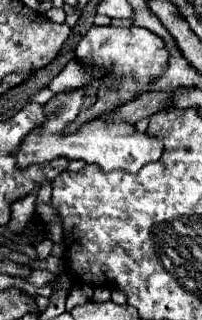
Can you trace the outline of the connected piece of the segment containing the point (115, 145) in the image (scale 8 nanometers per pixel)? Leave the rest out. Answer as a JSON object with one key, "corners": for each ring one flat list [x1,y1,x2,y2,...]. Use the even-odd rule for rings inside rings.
{"corners":[[97,82,85,84,85,86,81,86,81,88,73,90,73,92,55,94,45,104,45,112,47,112,49,120,23,140,21,150,17,152,17,164,21,168,25,168,25,166,35,164,35,162,41,164,41,162,49,162,49,160,59,158,59,156,67,156,69,160,85,160,87,164,97,164,97,166,101,166,103,172,125,170,129,174,137,174,147,162,159,160,161,154,163,154,163,146,155,138,151,138,149,134,137,132,135,126,131,126,127,122,111,122,111,124,107,124,99,116,99,118,93,118,87,124,83,124,75,134,61,136,61,130,71,122,71,118,75,118,81,108,91,106,95,102,95,92,97,92],[57,108,61,108,57,112,57,116,51,116]]}

